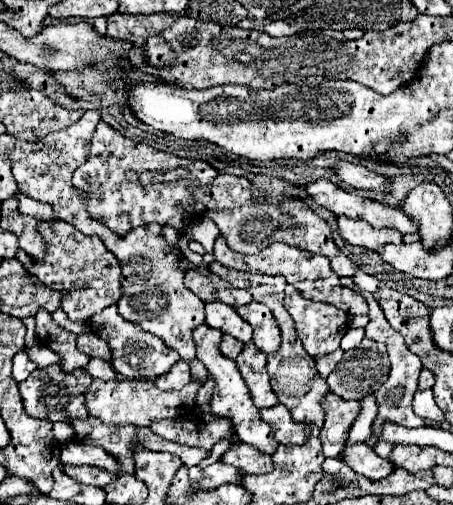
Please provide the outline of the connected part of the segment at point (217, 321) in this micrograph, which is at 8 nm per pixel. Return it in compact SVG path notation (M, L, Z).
M220 301L206 303L206 325L228 333L242 343L248 343L252 337L252 327L236 313L236 309Z

